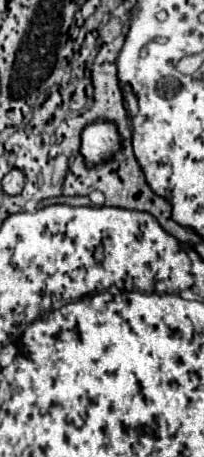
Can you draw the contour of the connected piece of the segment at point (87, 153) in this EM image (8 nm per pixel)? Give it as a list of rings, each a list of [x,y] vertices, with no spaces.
[[[93,121],[81,131],[81,147],[79,147],[87,167],[95,167],[107,163],[121,151],[121,135],[115,123],[109,121]]]

